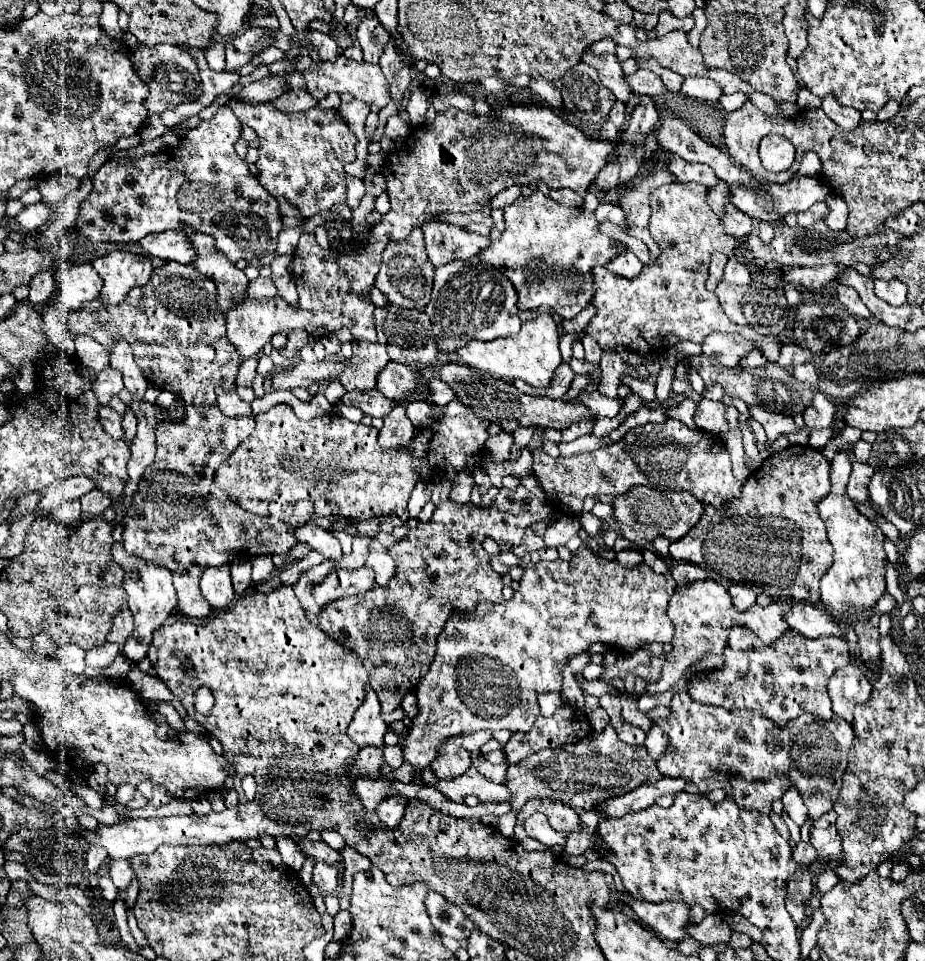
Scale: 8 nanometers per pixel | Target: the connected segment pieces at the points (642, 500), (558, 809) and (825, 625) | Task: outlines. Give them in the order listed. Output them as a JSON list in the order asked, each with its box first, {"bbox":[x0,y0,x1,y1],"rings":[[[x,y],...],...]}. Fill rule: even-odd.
[{"bbox":[608,487,704,549],"rings":[[[636,487],[628,493],[628,497],[614,499],[614,515],[616,519],[608,525],[616,529],[616,533],[630,539],[638,549],[646,549],[652,545],[656,537],[666,537],[670,541],[678,541],[688,533],[704,513],[704,505],[692,497],[692,493],[672,493],[670,489],[650,489]]]},{"bbox":[516,799,582,839],"rings":[[[530,799],[516,813],[516,821],[524,823],[532,813],[546,815],[552,829],[556,829],[556,833],[564,833],[566,839],[572,833],[582,831],[582,823],[580,823],[578,813],[572,807],[568,807],[566,803],[562,803],[562,801],[556,801],[556,799]]]},{"bbox":[784,603,842,637],"rings":[[[794,603],[788,613],[784,613],[788,625],[800,631],[804,637],[820,637],[820,635],[842,635],[838,621],[810,603]]]}]

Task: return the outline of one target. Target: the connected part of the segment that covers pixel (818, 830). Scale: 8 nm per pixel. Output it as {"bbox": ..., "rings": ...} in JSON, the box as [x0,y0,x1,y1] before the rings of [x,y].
{"bbox":[810,811,842,859],"rings":[[[828,811],[818,819],[812,819],[810,843],[816,847],[820,859],[838,859],[842,853],[840,835],[836,831],[836,813]]]}

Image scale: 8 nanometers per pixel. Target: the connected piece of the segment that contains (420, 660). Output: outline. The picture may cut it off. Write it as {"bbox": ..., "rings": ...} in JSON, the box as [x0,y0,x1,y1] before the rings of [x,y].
{"bbox":[320,485,556,713],"rings":[[[522,485],[516,489],[502,487],[490,507],[464,503],[456,509],[436,509],[428,523],[418,523],[414,531],[388,547],[398,569],[386,587],[374,587],[364,595],[332,601],[328,609],[320,609],[320,629],[338,645],[352,649],[368,669],[370,687],[378,693],[382,713],[398,709],[404,693],[414,691],[416,681],[428,673],[436,653],[436,637],[442,633],[446,617],[454,610],[470,613],[480,601],[504,601],[502,577],[490,567],[490,557],[482,551],[487,534],[499,528],[501,542],[518,546],[527,527],[554,517],[556,511],[532,497]]]}

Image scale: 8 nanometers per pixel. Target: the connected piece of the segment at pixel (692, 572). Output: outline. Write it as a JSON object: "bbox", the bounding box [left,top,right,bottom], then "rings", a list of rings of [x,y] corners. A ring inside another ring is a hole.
{"bbox":[672,563,706,585],"rings":[[[676,563],[672,567],[672,577],[678,585],[682,585],[682,583],[696,581],[696,579],[706,579],[706,571],[700,569],[698,565],[692,565],[692,563]]]}

